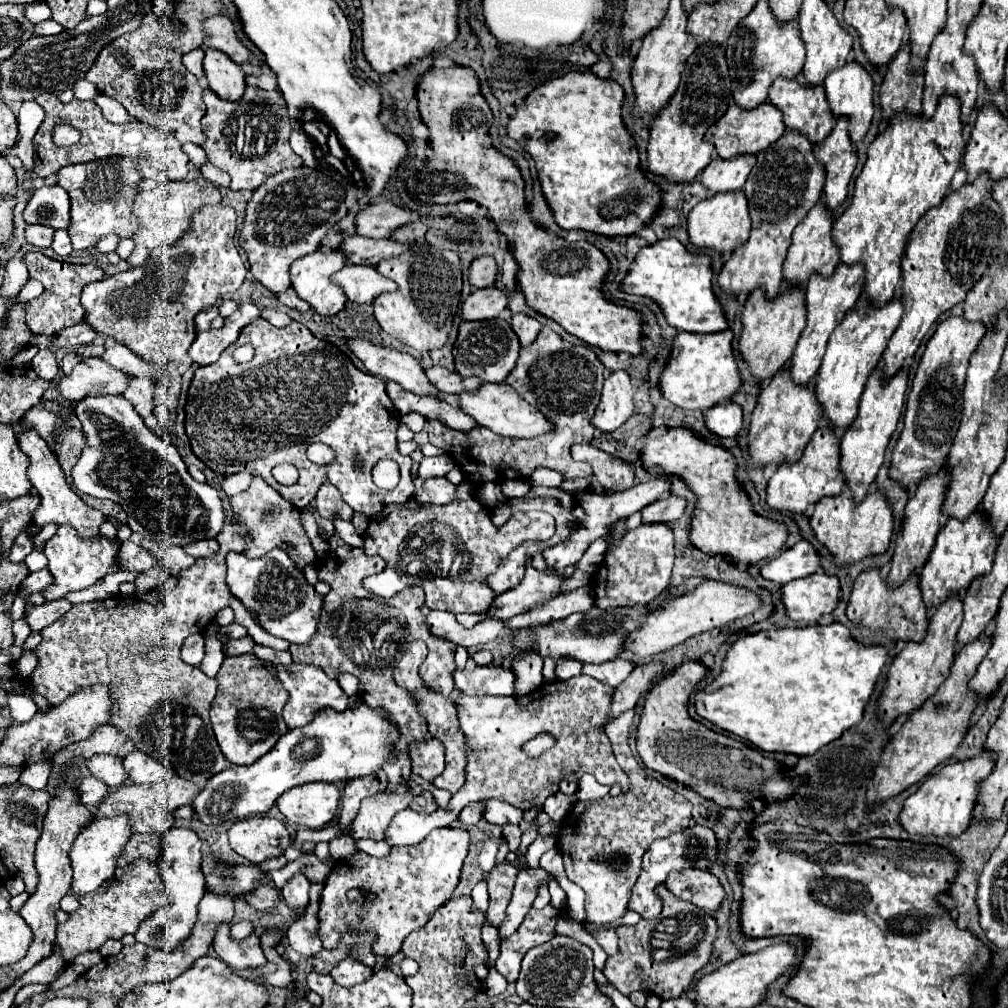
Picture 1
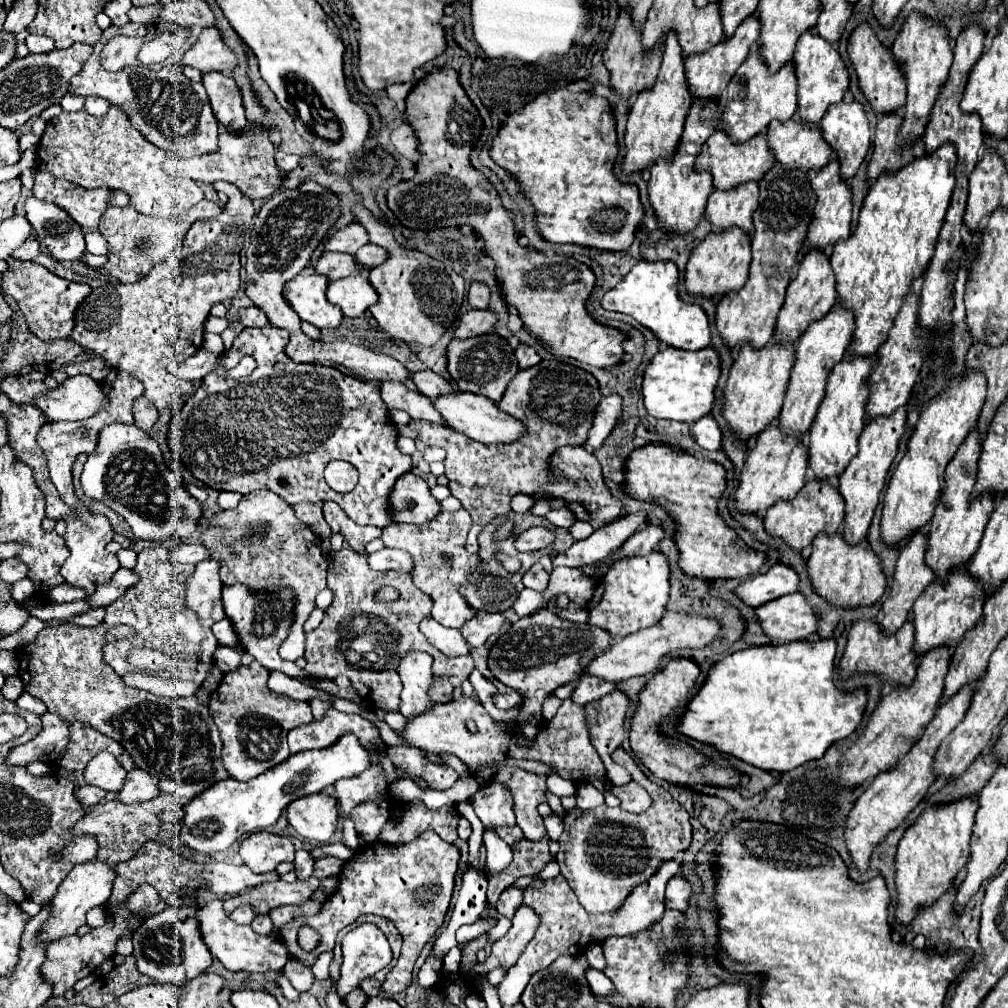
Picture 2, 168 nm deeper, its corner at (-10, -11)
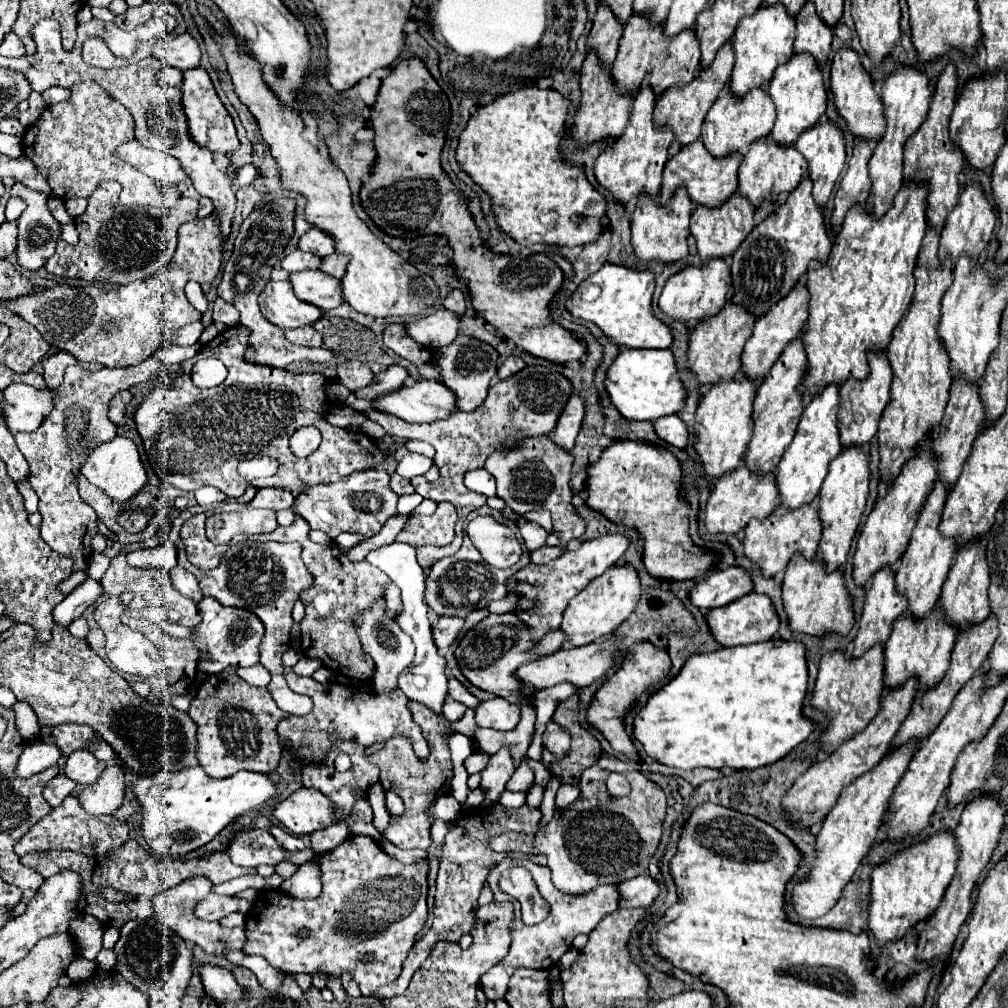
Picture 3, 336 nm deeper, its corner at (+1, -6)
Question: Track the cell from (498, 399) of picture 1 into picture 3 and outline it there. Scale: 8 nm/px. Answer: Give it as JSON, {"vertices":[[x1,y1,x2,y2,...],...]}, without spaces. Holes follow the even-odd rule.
{"vertices":[[417,380,371,402,377,412,421,424,445,420,455,412,455,396,441,382]]}

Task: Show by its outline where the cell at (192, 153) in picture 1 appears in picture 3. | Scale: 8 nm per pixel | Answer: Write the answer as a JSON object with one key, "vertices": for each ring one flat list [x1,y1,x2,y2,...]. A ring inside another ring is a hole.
{"vertices":[[209,216,187,222,179,228,175,258,149,280,131,282,109,292,95,286,71,288,57,284,15,300,3,300,3,306,35,326,49,346,73,354,79,362,97,362,109,368,135,366,163,344,167,332,201,320,201,312,191,306,183,288,189,280,211,284,219,274,221,258,223,244,219,240,217,224,213,224,213,216]]}

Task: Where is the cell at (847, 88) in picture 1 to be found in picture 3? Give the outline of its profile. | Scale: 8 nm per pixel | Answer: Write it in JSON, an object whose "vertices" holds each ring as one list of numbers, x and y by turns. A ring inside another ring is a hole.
{"vertices":[[825,122,825,124,817,124,817,128,809,128,809,132,803,132,797,140,795,140,795,150,803,154,803,158,809,164,809,178,813,182,813,200,819,208,825,208,835,182,845,166,845,140,843,140,843,132,833,124,833,122]]}

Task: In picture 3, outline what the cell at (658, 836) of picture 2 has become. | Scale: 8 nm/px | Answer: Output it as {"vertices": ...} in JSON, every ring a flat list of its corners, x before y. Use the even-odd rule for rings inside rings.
{"vertices":[[601,754,601,758,583,772,579,792,579,798,571,806,555,810,545,830,537,830,537,834,505,832,489,840,489,848,495,852,517,850,545,854,555,888,575,896,601,884,619,884,621,880,645,874,649,858,657,852,661,840,661,822,665,818,663,790,631,764],[611,772,619,772,629,780,631,792,627,796,611,796,607,792,605,780]]}

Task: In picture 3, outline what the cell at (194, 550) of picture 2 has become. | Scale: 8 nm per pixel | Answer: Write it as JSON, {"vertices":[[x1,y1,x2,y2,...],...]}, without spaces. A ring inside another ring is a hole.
{"vertices":[[165,540,161,546,149,550,127,552,127,564,135,568,159,568,163,572,171,572,177,566,177,548]]}

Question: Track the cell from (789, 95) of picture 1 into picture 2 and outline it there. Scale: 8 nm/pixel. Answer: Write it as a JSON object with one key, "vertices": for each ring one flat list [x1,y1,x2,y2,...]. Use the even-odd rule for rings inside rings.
{"vertices":[[774,119,768,127,768,145,780,163,804,171,822,169,834,153,820,127,808,125,800,119]]}

